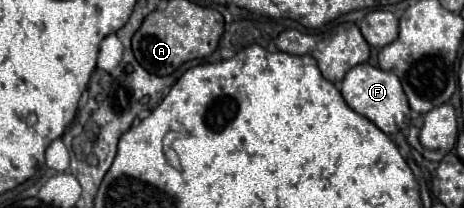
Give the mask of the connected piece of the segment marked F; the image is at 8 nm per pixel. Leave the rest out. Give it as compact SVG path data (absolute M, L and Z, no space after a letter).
M369 63L357 65L357 67L349 69L349 73L345 75L345 79L341 83L341 95L347 101L347 105L353 107L353 111L367 117L371 123L375 123L387 135L393 135L399 129L409 125L411 109L409 109L407 97L403 93L403 87L399 83L397 75L393 75L389 71L383 71Z

